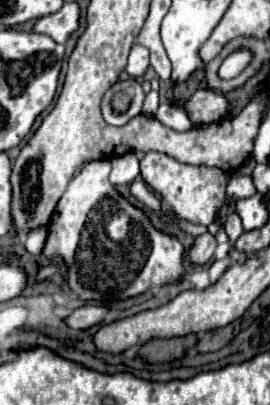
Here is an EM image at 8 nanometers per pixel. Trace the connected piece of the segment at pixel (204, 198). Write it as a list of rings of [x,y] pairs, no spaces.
[[[148,152],[140,160],[140,174],[144,182],[162,196],[162,200],[176,212],[178,218],[194,222],[194,224],[212,224],[216,220],[218,208],[226,202],[226,184],[228,174],[222,168],[210,166],[192,166],[174,160],[172,156],[160,152]]]

